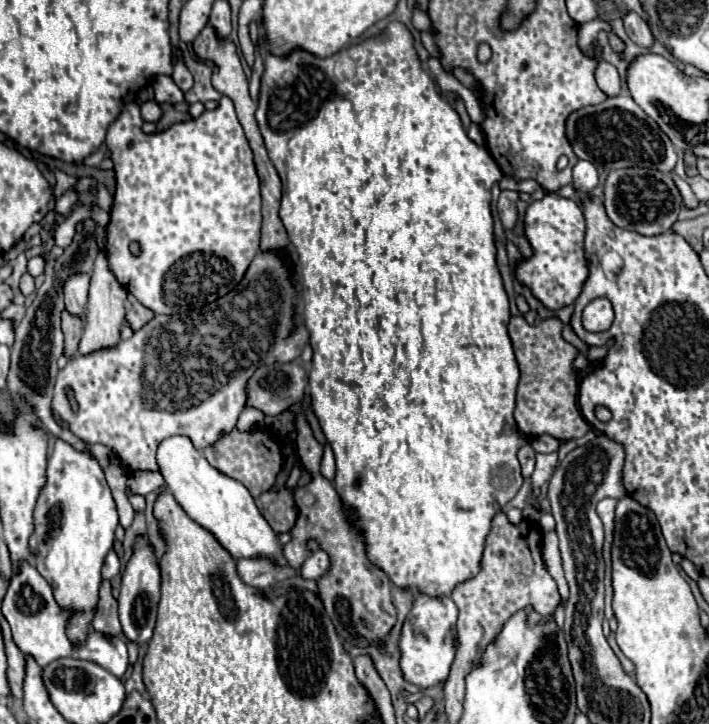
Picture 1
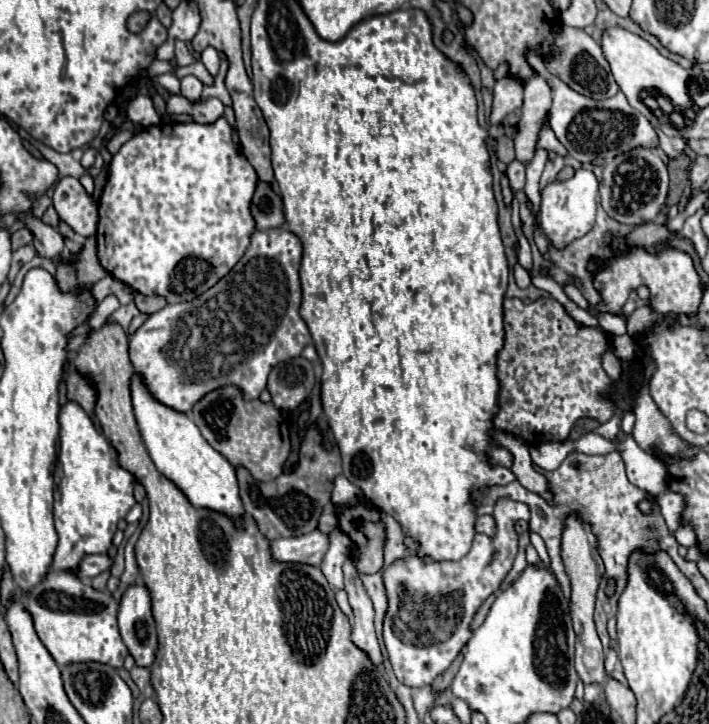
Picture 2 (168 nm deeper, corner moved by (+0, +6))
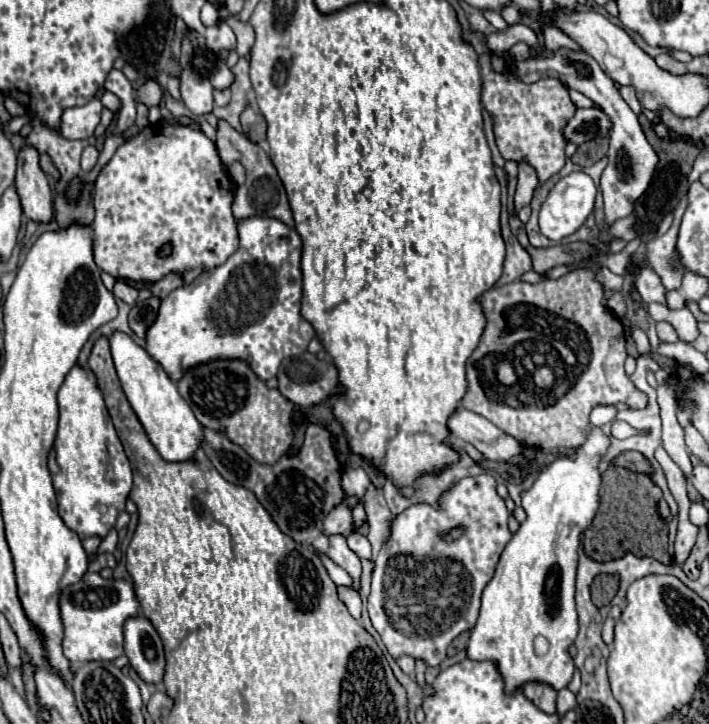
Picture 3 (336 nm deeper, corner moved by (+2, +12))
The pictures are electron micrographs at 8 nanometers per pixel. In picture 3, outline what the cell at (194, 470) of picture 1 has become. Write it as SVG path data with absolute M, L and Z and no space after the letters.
M116 332L110 336L112 358L118 370L118 378L122 382L124 394L142 422L150 442L158 450L158 454L166 462L192 462L196 458L198 448L204 444L204 426L196 420L190 406L178 394L176 384L168 378L168 374L156 364L142 346L138 346L130 336Z

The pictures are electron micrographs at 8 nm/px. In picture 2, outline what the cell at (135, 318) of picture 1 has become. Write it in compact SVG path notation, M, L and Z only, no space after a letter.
M136 294L134 302L136 302L138 310L146 312L146 314L154 314L154 312L162 310L168 304L164 296L142 296L142 294Z

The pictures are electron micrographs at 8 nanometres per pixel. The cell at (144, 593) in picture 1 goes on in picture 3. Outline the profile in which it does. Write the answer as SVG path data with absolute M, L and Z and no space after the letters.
M142 614L124 622L124 650L132 668L144 682L162 682L166 666L162 640L152 622Z

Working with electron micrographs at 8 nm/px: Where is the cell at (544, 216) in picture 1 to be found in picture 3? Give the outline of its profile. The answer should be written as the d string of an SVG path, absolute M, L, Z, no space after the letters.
M572 172L568 176L560 178L550 188L550 192L548 192L548 196L540 208L540 230L542 230L542 234L550 240L562 240L562 238L574 234L586 222L586 218L592 214L596 194L598 194L598 188L596 188L594 180L584 172Z

